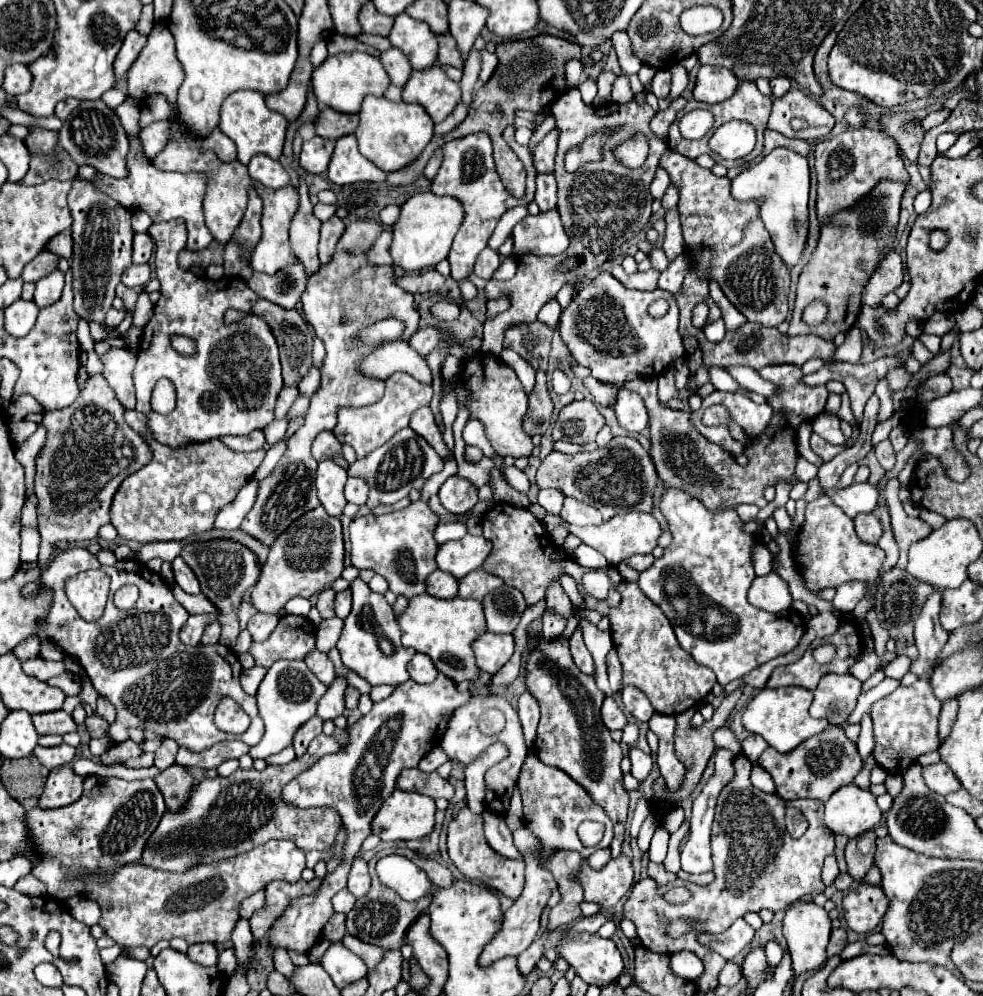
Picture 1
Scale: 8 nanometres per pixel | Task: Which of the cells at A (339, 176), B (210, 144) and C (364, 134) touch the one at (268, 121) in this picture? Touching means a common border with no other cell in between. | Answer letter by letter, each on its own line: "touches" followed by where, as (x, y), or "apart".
A: apart
B: touches (230, 139)
C: apart

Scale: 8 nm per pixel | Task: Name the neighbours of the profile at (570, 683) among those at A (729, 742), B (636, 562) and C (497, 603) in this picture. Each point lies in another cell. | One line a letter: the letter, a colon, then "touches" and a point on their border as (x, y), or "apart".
A: apart
B: apart
C: apart

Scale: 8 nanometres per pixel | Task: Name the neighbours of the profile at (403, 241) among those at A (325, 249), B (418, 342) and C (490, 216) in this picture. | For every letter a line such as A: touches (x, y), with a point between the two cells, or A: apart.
A: apart
B: apart
C: touches (463, 217)

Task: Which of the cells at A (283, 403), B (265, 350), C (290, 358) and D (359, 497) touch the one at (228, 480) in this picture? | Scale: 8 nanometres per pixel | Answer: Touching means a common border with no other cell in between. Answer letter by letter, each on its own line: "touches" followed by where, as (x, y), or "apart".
A: apart
B: touches (185, 446)
C: apart
D: apart

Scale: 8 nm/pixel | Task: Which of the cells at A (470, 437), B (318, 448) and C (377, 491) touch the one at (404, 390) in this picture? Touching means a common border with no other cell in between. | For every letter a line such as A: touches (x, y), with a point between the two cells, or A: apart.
A: apart
B: touches (335, 437)
C: touches (383, 443)

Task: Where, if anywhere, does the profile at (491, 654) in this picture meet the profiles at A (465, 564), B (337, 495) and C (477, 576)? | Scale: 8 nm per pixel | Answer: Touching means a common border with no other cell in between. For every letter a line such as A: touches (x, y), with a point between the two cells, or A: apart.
A: apart
B: apart
C: apart

